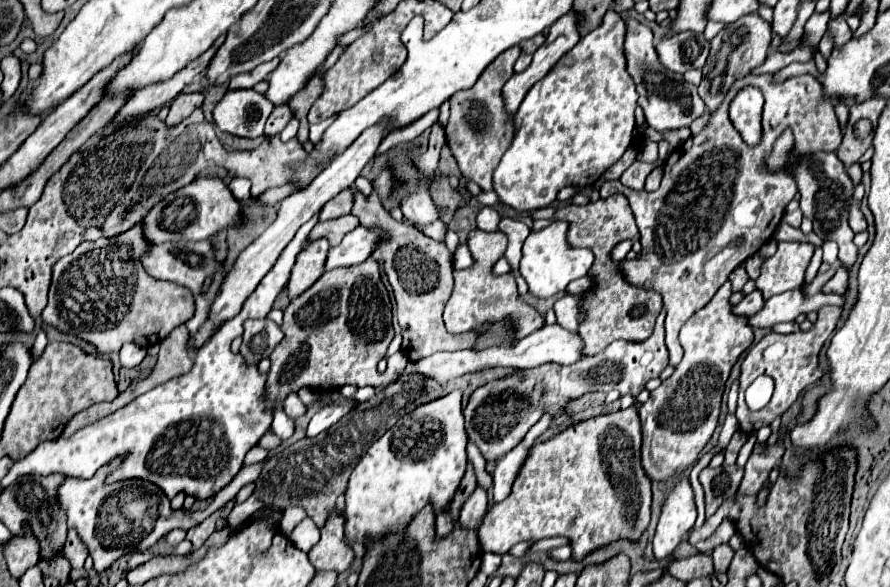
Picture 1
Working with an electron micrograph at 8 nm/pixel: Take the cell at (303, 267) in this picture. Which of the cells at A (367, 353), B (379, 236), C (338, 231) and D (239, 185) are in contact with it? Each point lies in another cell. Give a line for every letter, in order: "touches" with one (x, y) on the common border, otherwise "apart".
A: touches (310, 286)
B: touches (326, 258)
C: touches (316, 240)
D: apart

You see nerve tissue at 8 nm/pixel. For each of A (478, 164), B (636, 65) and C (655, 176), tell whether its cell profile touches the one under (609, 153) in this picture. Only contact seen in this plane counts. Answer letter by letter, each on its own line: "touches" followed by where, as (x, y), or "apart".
A: touches (503, 153)
B: touches (626, 63)
C: apart

